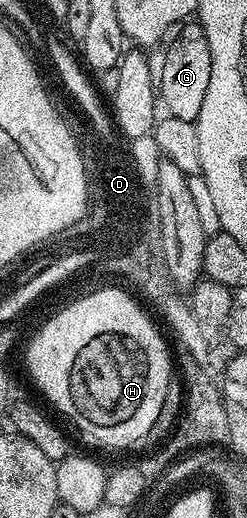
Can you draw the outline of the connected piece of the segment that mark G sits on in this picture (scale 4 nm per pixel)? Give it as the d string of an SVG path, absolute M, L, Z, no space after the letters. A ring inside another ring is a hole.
M198 21L184 22L170 36L167 47L161 83L157 87L158 100L168 116L194 123L201 113L205 93L209 90L209 69L213 69L213 57L209 53L209 40L205 37L205 29Z

